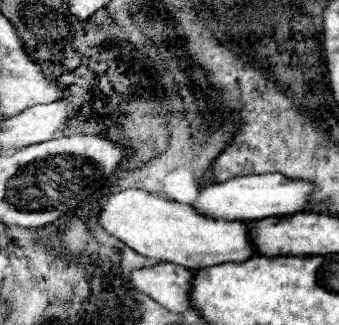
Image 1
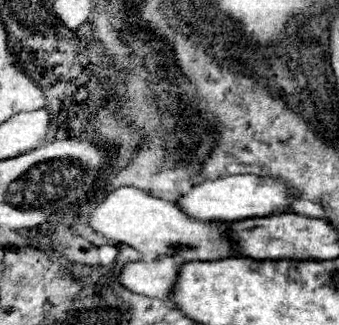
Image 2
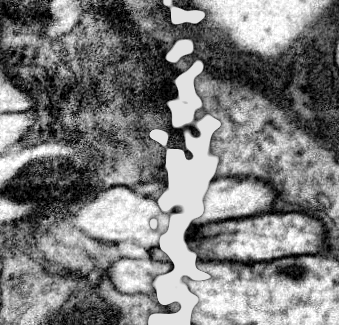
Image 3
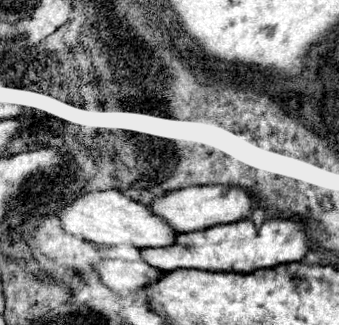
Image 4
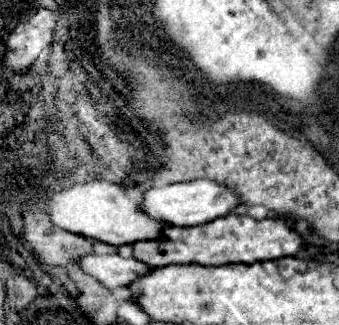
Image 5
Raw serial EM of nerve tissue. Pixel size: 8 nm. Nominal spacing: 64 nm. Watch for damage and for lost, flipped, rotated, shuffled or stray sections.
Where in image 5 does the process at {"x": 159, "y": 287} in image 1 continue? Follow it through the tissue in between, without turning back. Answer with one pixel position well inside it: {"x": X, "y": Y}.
{"x": 112, "y": 270}

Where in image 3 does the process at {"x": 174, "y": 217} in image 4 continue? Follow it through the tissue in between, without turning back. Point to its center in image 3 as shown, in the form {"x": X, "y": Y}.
{"x": 220, "y": 199}

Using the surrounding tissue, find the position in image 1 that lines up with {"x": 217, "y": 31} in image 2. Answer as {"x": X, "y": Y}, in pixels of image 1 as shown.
{"x": 218, "y": 30}

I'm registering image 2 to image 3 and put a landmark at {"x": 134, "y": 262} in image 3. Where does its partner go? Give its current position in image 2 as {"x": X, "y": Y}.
{"x": 135, "y": 261}

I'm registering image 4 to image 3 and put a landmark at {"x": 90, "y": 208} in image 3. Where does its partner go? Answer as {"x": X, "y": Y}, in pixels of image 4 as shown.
{"x": 88, "y": 212}

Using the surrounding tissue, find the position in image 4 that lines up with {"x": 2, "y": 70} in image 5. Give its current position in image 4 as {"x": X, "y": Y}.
{"x": 3, "y": 62}

